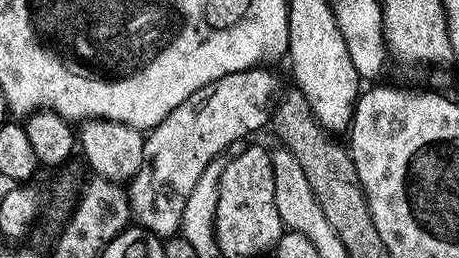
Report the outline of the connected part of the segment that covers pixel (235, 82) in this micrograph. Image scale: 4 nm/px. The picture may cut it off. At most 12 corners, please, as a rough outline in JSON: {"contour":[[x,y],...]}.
{"contour":[[267,68],[189,94],[146,133],[138,227],[176,235],[206,167],[268,127]]}

